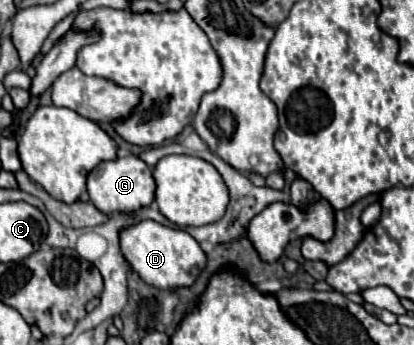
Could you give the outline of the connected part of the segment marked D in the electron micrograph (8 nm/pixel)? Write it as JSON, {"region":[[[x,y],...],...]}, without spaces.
{"region":[[[140,221],[120,233],[120,247],[132,269],[158,289],[190,287],[206,267],[206,253],[200,243],[184,229],[172,229],[156,221]]]}

